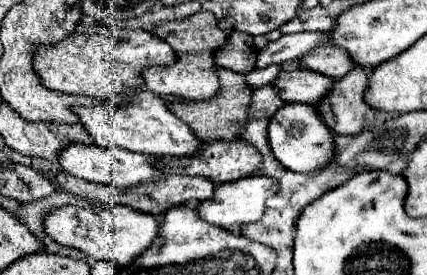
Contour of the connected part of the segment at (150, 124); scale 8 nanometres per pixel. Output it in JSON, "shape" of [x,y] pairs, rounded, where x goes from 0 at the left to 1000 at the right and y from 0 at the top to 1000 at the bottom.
{"shape":[[[319,331],[319,353],[290,389],[276,389],[272,375],[262,389],[258,375],[239,389],[187,389],[178,396],[178,411],[234,535],[286,535],[309,556],[347,556],[361,571],[436,571],[459,556],[468,527],[478,527],[478,513],[459,498],[459,484],[450,484],[450,469],[398,396],[389,396],[384,375],[365,345],[356,345],[356,331]]]}

